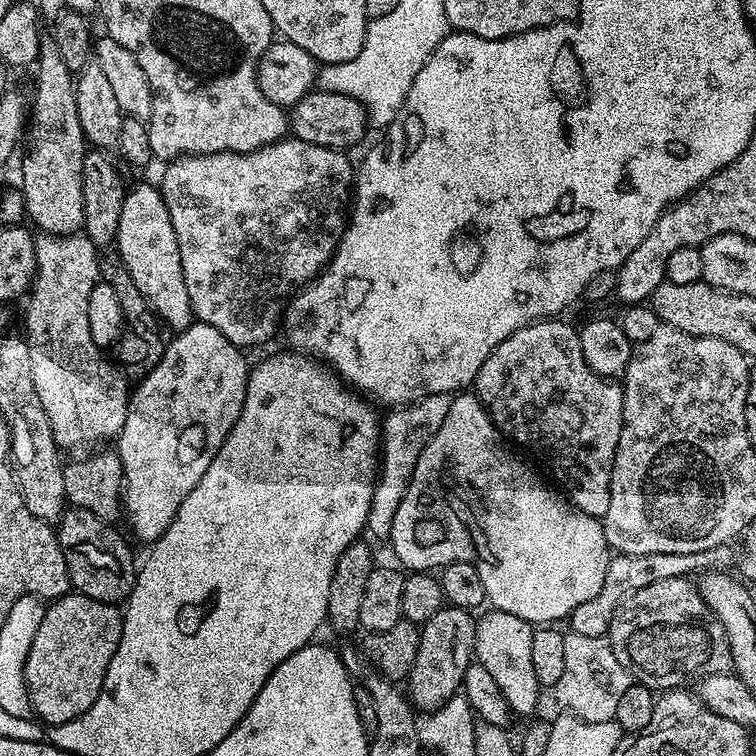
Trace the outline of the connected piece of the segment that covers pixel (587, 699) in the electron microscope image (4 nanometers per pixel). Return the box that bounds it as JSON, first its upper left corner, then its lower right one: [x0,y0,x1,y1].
[552,631,634,722]

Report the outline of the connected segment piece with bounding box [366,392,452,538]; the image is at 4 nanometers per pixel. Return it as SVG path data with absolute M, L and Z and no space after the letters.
M449 393L434 394L417 404L405 404L399 410L392 410L382 420L382 435L380 437L380 451L378 453L378 475L372 490L370 514L366 525L367 531L373 532L380 538L387 538L390 526L394 522L394 514L398 514L398 506L408 489L410 478L414 474L414 466L426 450L426 442L438 434L438 426L442 426L446 413L450 411L452 396Z

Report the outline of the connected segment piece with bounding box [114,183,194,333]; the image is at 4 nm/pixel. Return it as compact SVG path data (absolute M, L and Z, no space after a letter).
M155 183L140 184L137 188L129 187L124 193L122 202L122 218L118 220L118 234L116 235L115 251L120 263L126 266L132 284L138 286L144 304L152 307L166 323L172 327L173 333L183 332L193 322L190 293L186 291L186 278L182 278L182 258L178 254L178 238L174 234L174 226L170 222L170 210L166 210L164 196Z

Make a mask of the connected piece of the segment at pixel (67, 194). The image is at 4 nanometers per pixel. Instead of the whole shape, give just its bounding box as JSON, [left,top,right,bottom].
[19,38,86,236]

